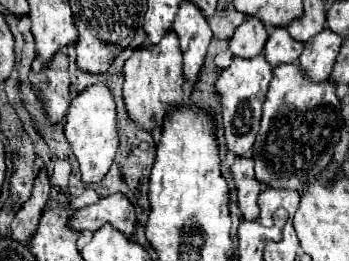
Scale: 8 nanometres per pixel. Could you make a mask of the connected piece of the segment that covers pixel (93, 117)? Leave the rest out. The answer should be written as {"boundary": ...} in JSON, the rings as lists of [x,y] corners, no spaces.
{"boundary":[[[104,84],[88,86],[80,92],[68,108],[64,120],[64,136],[74,152],[74,158],[80,164],[80,174],[84,184],[100,182],[112,166],[114,154],[118,150],[118,132],[116,132],[116,106],[112,92]]]}

